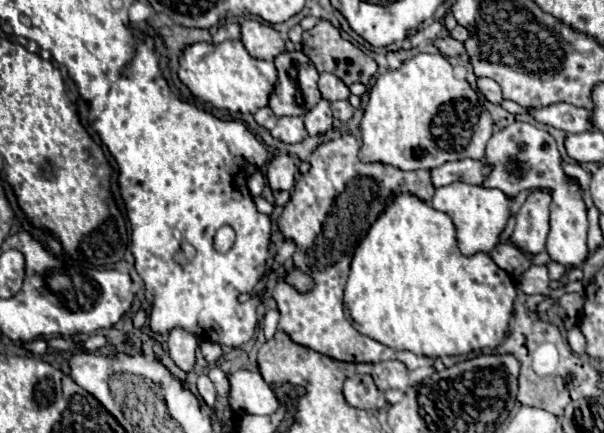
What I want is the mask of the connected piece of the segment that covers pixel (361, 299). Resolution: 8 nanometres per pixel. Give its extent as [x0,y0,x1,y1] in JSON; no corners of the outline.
[344,192,516,356]

